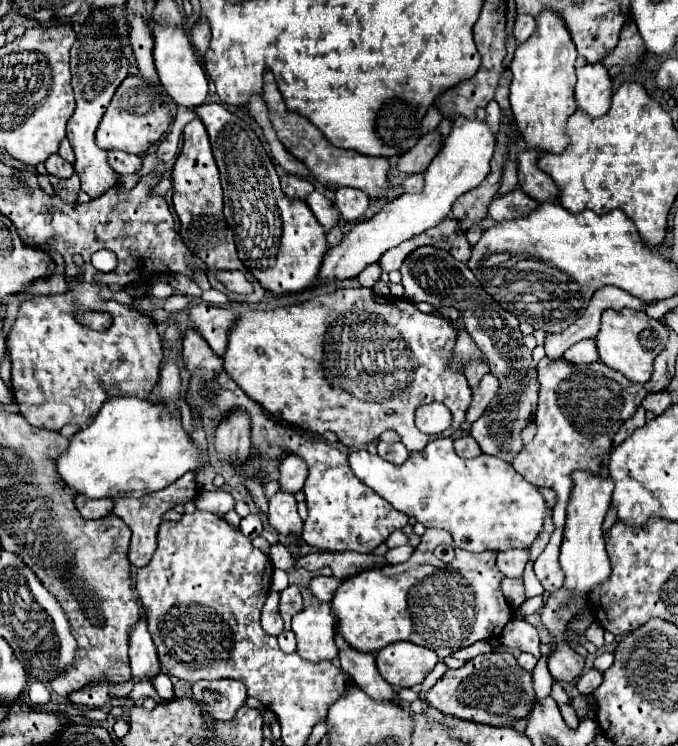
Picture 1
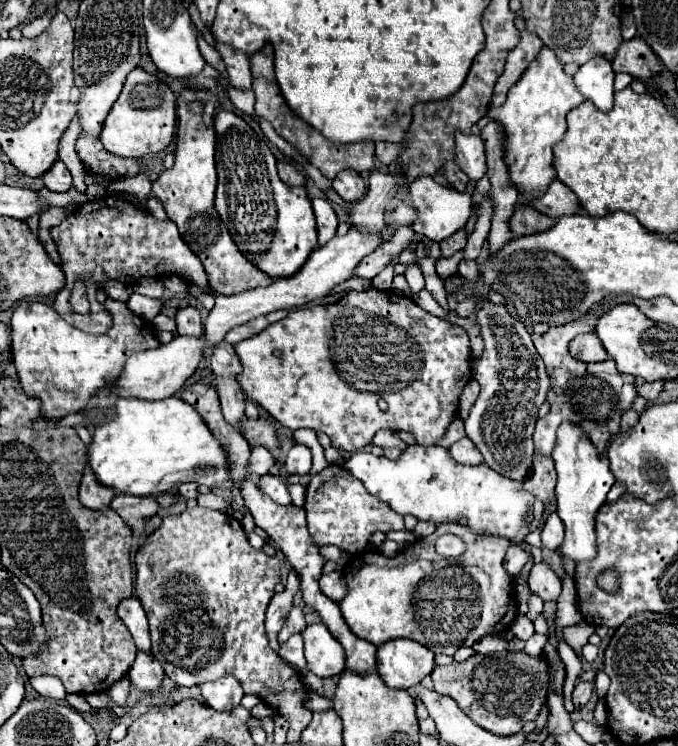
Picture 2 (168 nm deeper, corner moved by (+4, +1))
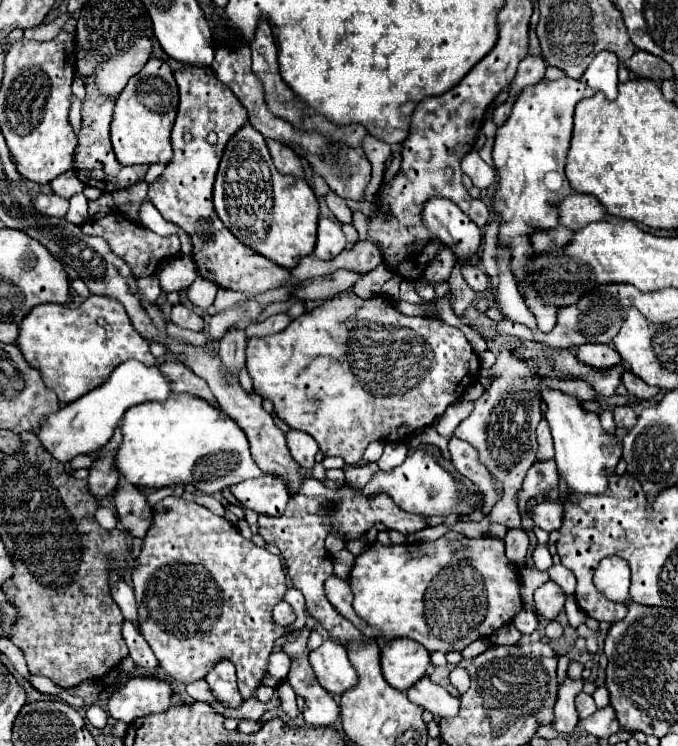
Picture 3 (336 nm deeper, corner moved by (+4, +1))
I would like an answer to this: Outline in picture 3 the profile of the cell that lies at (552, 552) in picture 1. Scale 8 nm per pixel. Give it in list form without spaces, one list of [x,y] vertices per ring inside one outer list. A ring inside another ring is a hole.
[[[547,581],[545,585],[541,585],[537,591],[535,591],[535,609],[537,613],[541,613],[547,621],[553,621],[557,619],[557,615],[561,613],[565,605],[565,593],[563,589],[553,583],[553,581]]]

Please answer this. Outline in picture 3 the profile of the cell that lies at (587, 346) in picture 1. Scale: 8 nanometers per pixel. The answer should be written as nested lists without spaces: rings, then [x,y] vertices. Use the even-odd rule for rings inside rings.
[[[583,345],[577,349],[577,359],[589,367],[611,369],[621,363],[619,353],[611,345]]]

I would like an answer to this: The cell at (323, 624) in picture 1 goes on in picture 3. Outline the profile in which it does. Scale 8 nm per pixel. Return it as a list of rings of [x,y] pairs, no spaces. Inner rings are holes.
[[[333,639],[311,651],[309,661],[317,681],[333,695],[343,695],[343,691],[349,691],[357,683],[357,671],[347,657],[347,649]]]

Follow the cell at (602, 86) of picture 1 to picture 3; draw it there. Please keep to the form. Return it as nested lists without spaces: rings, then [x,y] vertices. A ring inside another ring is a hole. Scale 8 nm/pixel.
[[[601,51],[587,67],[581,81],[587,83],[591,89],[605,93],[605,97],[613,101],[617,97],[617,67],[619,67],[617,55],[611,51]]]

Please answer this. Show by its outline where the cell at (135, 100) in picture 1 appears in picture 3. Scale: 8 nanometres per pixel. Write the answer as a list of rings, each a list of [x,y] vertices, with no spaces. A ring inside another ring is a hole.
[[[149,59],[149,63],[129,79],[127,87],[115,101],[111,121],[111,143],[121,165],[153,165],[171,161],[171,129],[177,115],[177,83],[173,71],[163,59]]]

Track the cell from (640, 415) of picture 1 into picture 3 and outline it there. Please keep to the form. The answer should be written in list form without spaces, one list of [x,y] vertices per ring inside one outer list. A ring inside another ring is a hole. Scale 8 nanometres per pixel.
[[[629,405],[615,407],[613,409],[613,417],[615,417],[617,427],[623,427],[623,429],[631,429],[637,423],[637,415],[635,415],[635,411]]]

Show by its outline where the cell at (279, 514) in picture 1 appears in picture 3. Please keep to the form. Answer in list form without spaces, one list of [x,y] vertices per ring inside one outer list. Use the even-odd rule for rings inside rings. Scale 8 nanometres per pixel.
[[[261,475],[257,479],[247,479],[243,483],[231,485],[229,489],[243,507],[255,513],[279,517],[283,515],[289,501],[289,493],[283,485],[285,483],[281,479],[275,479],[271,475]]]

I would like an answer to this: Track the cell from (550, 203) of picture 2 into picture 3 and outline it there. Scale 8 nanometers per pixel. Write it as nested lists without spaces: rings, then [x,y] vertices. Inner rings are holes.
[[[573,193],[567,199],[563,199],[559,213],[561,213],[559,223],[571,231],[579,231],[587,227],[587,223],[603,221],[609,217],[607,211],[603,211],[603,205],[595,197],[581,193]]]

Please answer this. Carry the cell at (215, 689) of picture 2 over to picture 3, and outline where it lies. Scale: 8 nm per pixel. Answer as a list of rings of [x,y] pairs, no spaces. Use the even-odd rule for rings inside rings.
[[[221,659],[209,673],[207,673],[207,683],[213,691],[213,695],[225,703],[227,707],[239,707],[243,703],[239,689],[237,689],[237,677],[235,677],[235,667],[231,661]]]

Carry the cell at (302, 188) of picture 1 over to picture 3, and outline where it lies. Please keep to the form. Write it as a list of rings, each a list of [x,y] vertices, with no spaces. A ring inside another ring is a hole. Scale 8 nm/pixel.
[[[267,139],[267,147],[271,151],[273,163],[277,167],[277,171],[293,175],[293,177],[303,177],[303,165],[299,155],[285,143],[279,143],[275,139]]]

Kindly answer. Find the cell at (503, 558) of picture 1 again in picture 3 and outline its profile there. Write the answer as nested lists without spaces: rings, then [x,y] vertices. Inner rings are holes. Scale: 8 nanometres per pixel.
[[[521,527],[509,529],[509,533],[503,541],[507,547],[507,559],[515,565],[523,565],[525,557],[527,557],[527,547],[529,547],[529,537],[527,537],[525,529],[521,529]]]

